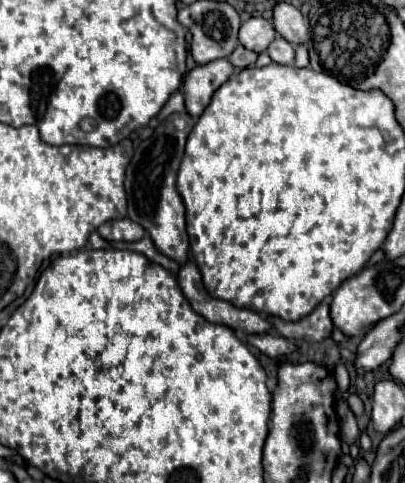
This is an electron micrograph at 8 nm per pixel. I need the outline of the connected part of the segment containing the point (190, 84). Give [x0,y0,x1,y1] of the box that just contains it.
[182,59,234,117]

